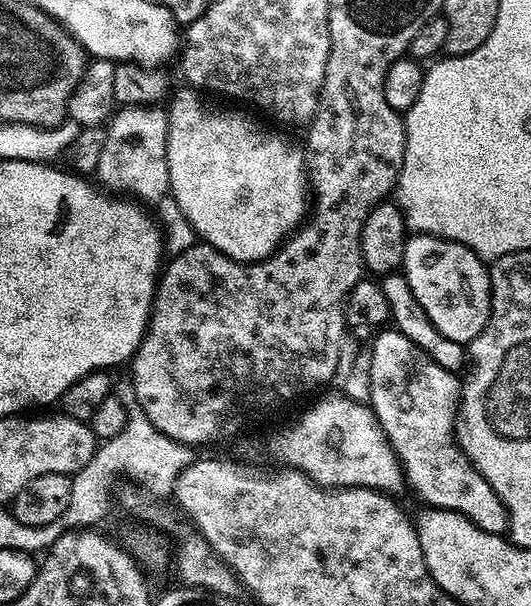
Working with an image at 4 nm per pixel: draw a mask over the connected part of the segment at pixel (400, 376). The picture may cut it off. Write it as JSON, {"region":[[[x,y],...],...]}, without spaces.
{"region":[[[386,328],[377,335],[373,346],[368,346],[367,349],[371,359],[371,395],[367,404],[377,416],[385,438],[401,460],[403,475],[408,485],[410,483],[414,491],[425,500],[426,506],[451,509],[455,513],[462,513],[468,521],[475,523],[483,531],[504,534],[509,527],[509,513],[499,495],[495,495],[491,483],[487,483],[487,479],[483,479],[483,475],[479,475],[477,468],[470,463],[469,456],[461,449],[455,436],[461,408],[462,378],[439,367],[439,363],[435,363],[431,355],[411,343],[411,339],[397,332],[396,328]]]}

